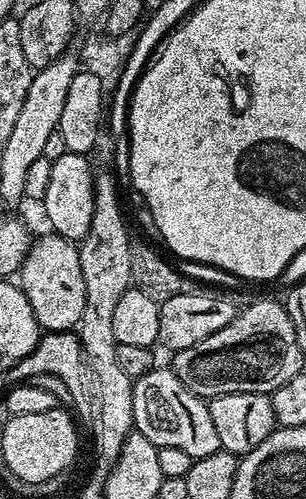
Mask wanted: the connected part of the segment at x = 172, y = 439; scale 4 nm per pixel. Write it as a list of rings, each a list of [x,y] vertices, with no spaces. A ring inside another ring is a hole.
[[[155,366],[151,372],[134,381],[132,410],[137,432],[144,434],[144,438],[159,449],[173,446],[184,450],[184,454],[195,460],[220,449],[220,438],[216,438],[216,426],[212,426],[209,403],[183,386],[180,378],[176,378],[173,367]]]

